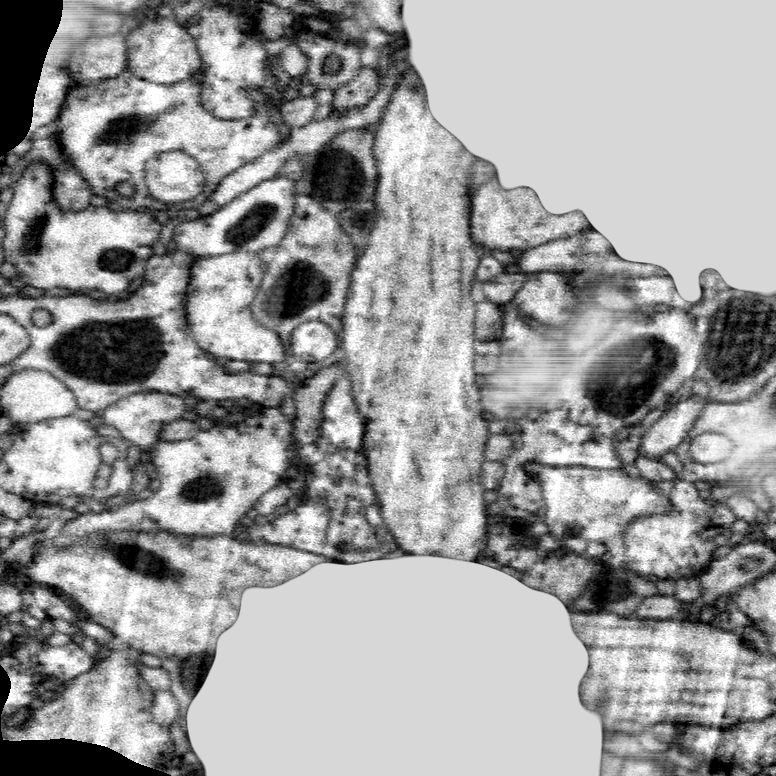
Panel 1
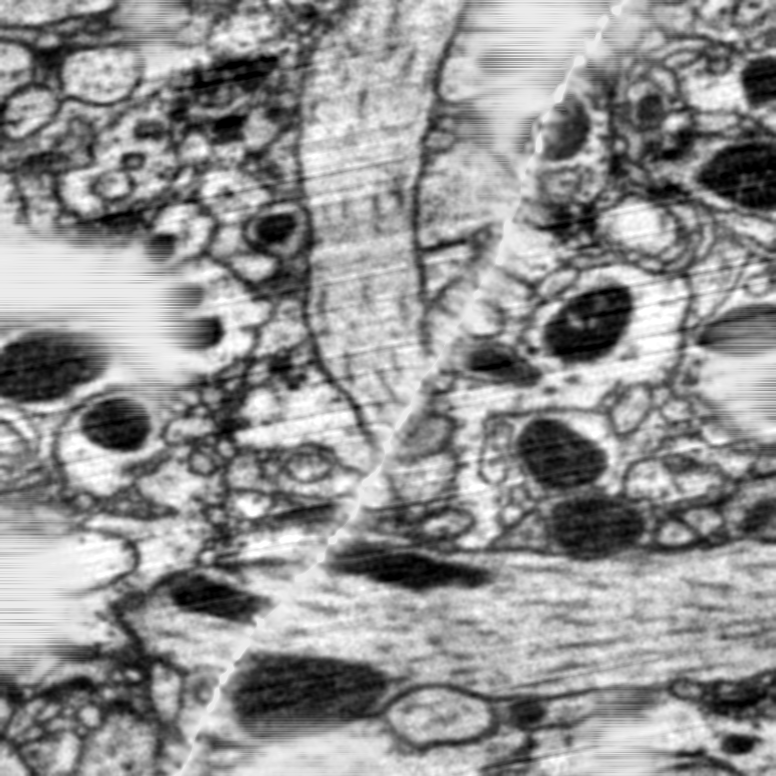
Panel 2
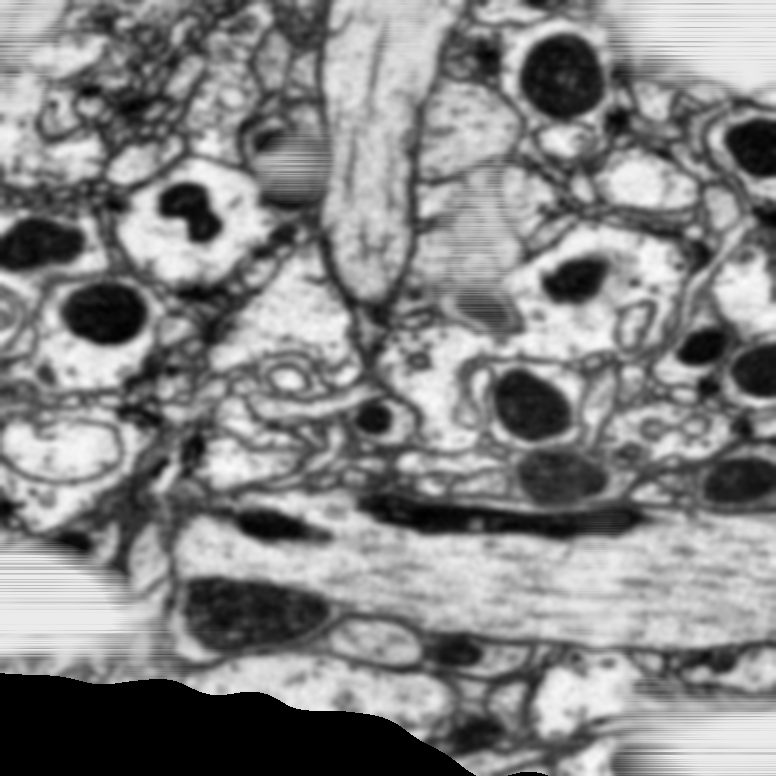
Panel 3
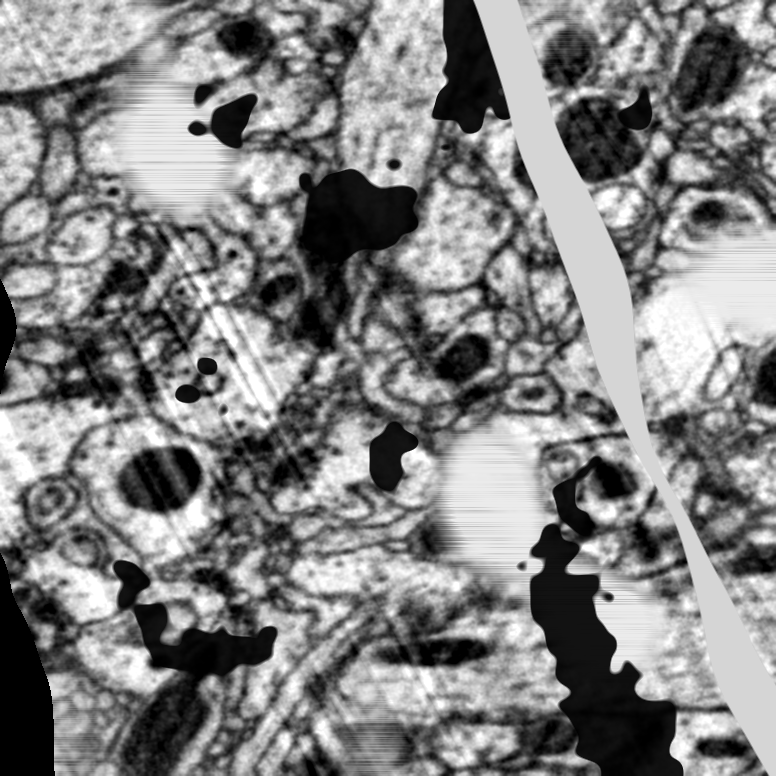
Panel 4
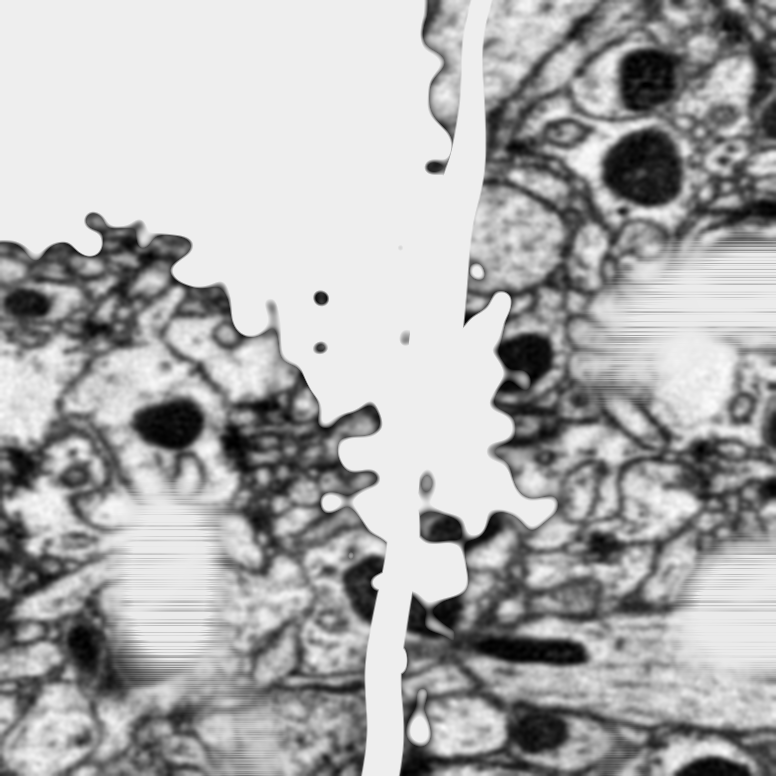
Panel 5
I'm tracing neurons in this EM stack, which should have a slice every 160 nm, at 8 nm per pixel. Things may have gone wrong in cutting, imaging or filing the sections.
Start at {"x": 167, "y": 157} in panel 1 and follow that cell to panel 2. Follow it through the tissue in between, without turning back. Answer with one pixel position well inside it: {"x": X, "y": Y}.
{"x": 115, "y": 185}

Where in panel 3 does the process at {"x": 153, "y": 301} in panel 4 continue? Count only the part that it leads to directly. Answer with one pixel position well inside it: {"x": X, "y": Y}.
{"x": 185, "y": 75}

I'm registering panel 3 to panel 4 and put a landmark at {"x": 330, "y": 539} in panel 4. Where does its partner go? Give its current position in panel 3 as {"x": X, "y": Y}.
{"x": 257, "y": 405}

